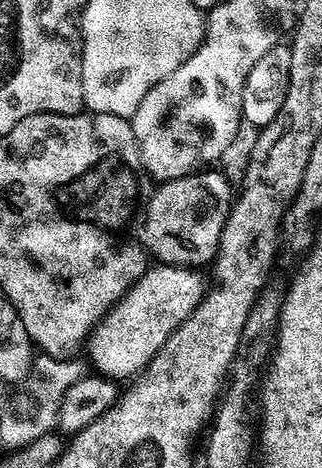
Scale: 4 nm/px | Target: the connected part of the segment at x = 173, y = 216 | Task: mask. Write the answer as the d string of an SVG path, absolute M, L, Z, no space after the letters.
M201 169L191 175L184 175L178 179L171 179L160 184L161 187L149 199L145 207L145 247L144 250L158 264L171 267L204 268L212 264L217 258L219 241L223 233L223 225L233 207L235 187L228 183L217 169Z

